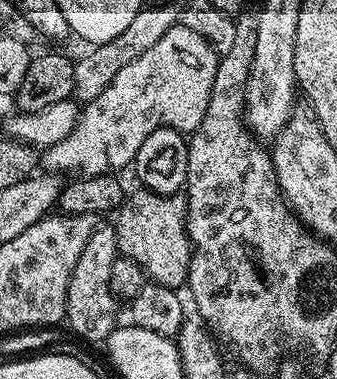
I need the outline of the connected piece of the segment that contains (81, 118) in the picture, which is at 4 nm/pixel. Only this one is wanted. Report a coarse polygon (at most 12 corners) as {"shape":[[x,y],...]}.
{"shape":[[167,29],[44,148],[49,173],[128,168],[203,121],[219,56]]}

